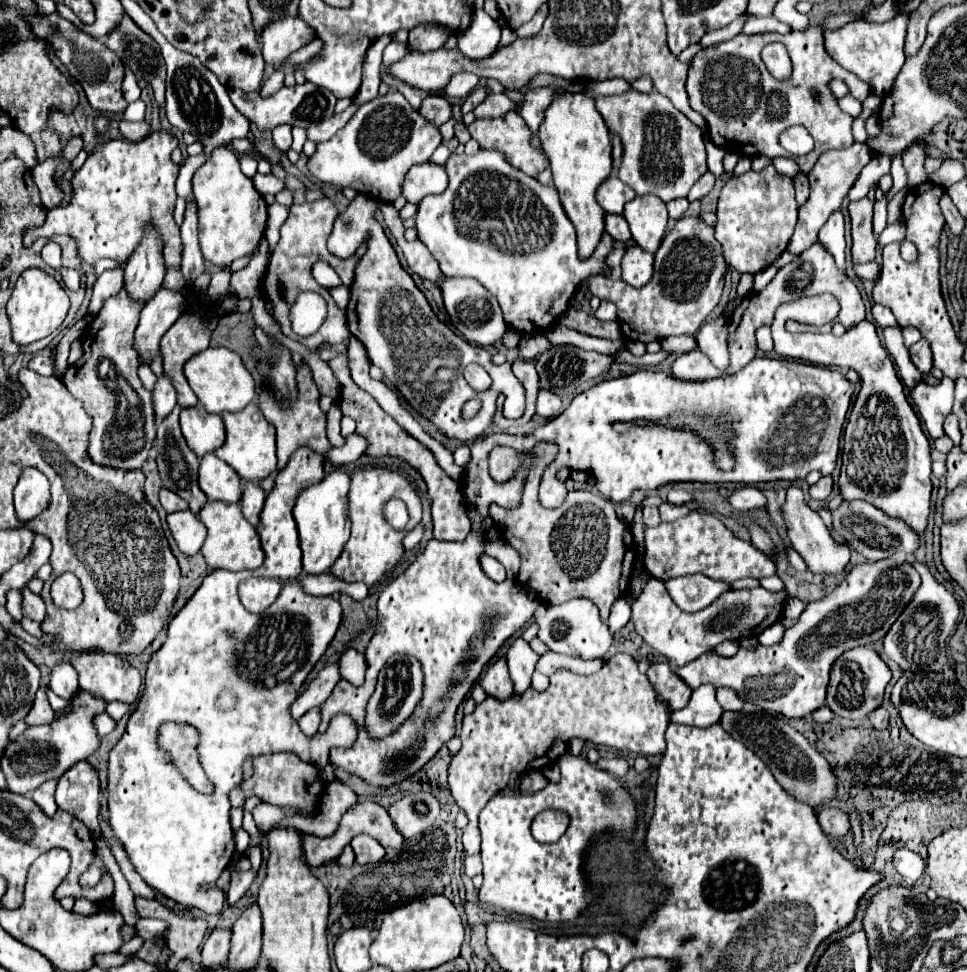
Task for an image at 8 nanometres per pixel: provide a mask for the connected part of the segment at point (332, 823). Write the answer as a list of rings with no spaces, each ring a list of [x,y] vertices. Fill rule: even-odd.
[[[334,781],[328,785],[324,797],[322,797],[322,807],[320,813],[312,819],[304,819],[304,817],[294,816],[284,818],[274,829],[279,827],[298,827],[304,833],[310,835],[334,835],[336,827],[342,819],[342,815],[358,801],[356,793],[346,787],[340,781]]]

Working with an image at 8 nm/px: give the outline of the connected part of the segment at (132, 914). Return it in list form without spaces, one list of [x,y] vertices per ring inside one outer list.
[[[102,837],[96,839],[96,855],[100,855],[100,857],[104,859],[104,863],[108,865],[110,875],[112,875],[112,879],[114,879],[114,905],[116,905],[116,909],[122,913],[124,921],[134,927],[134,925],[138,923],[138,919],[140,919],[140,915],[138,915],[138,911],[136,911],[136,905],[134,905],[136,895],[134,895],[132,889],[128,887],[128,881],[124,879],[118,863],[116,863],[116,859],[114,859],[114,855],[110,853],[110,849],[106,847],[106,843],[104,843]]]

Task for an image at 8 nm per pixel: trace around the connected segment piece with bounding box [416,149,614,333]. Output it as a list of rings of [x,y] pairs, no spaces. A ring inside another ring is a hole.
[[[480,149],[472,157],[452,153],[446,163],[446,171],[450,177],[448,189],[420,201],[416,213],[418,237],[436,257],[440,271],[446,277],[472,277],[480,281],[498,299],[504,321],[514,331],[546,331],[556,323],[558,313],[568,309],[576,287],[580,287],[584,279],[590,275],[610,275],[606,257],[612,251],[614,239],[604,231],[598,247],[594,249],[596,253],[588,259],[580,259],[576,229],[552,185],[542,185],[538,179],[512,169],[500,153],[488,149]],[[498,215],[518,215],[516,229],[510,233],[510,237],[518,233],[514,239],[508,237],[506,227],[500,229]],[[474,219],[488,219],[488,227],[484,221],[484,227],[478,227],[480,223],[474,225]],[[482,229],[490,229],[492,235],[480,239]]]

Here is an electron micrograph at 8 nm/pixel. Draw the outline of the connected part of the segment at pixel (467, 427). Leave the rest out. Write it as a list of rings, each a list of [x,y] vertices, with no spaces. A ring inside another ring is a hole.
[[[358,195],[344,213],[336,219],[340,229],[348,227],[370,227],[368,235],[368,251],[362,257],[360,265],[356,265],[356,277],[350,287],[350,303],[346,309],[348,329],[350,333],[362,341],[368,351],[370,363],[380,367],[386,373],[388,383],[396,385],[398,391],[406,397],[406,401],[428,421],[432,421],[444,435],[456,441],[472,441],[486,427],[492,425],[492,415],[496,411],[498,395],[515,394],[517,401],[525,401],[525,391],[510,369],[510,363],[494,365],[490,353],[476,345],[468,345],[462,337],[458,337],[450,327],[446,327],[434,311],[430,309],[422,291],[414,285],[412,277],[402,269],[394,247],[390,245],[384,229],[374,219],[374,211],[378,209],[378,201]],[[434,351],[452,351],[452,369],[454,381],[430,381],[430,375],[438,369],[450,369],[444,363],[442,353]],[[468,363],[480,363],[488,375],[492,377],[490,389],[476,393],[470,389],[466,379],[462,377],[462,369]],[[468,399],[480,399],[482,409],[474,419],[462,419],[462,407]]]

